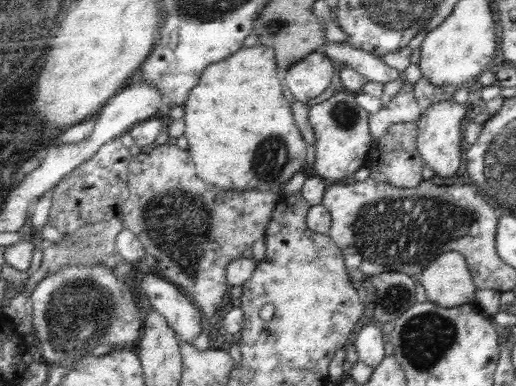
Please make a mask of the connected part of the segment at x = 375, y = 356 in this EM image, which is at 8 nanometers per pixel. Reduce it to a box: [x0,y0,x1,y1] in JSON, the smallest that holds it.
[354,322,385,368]

